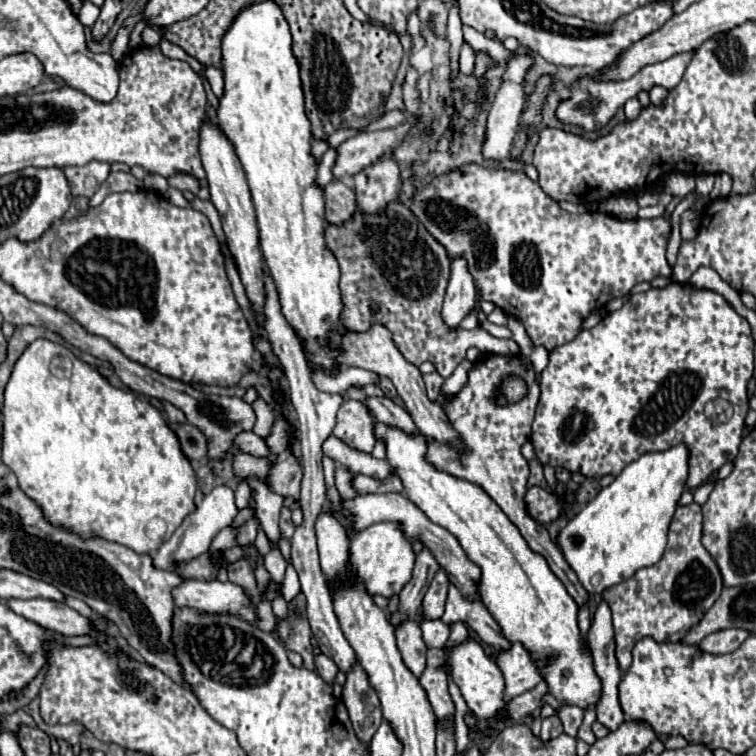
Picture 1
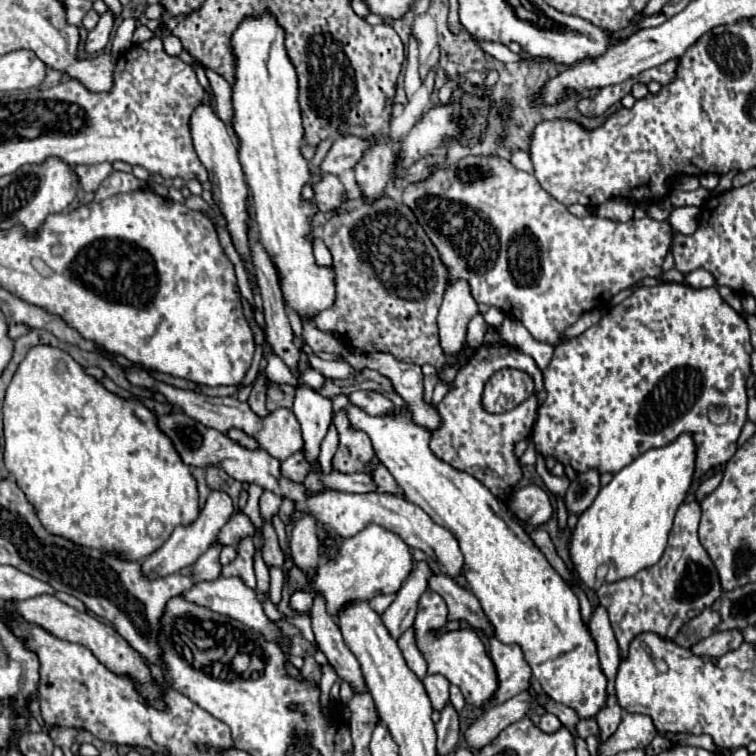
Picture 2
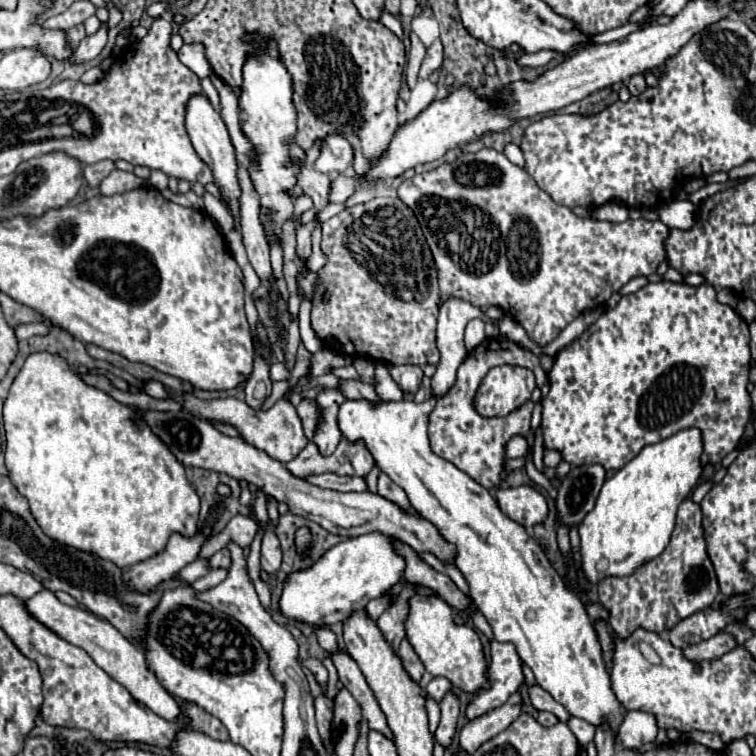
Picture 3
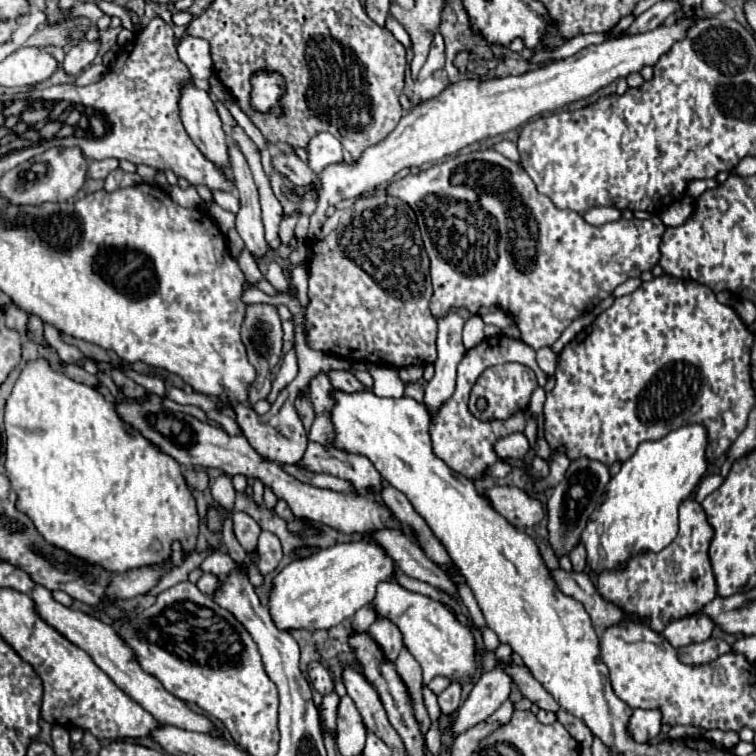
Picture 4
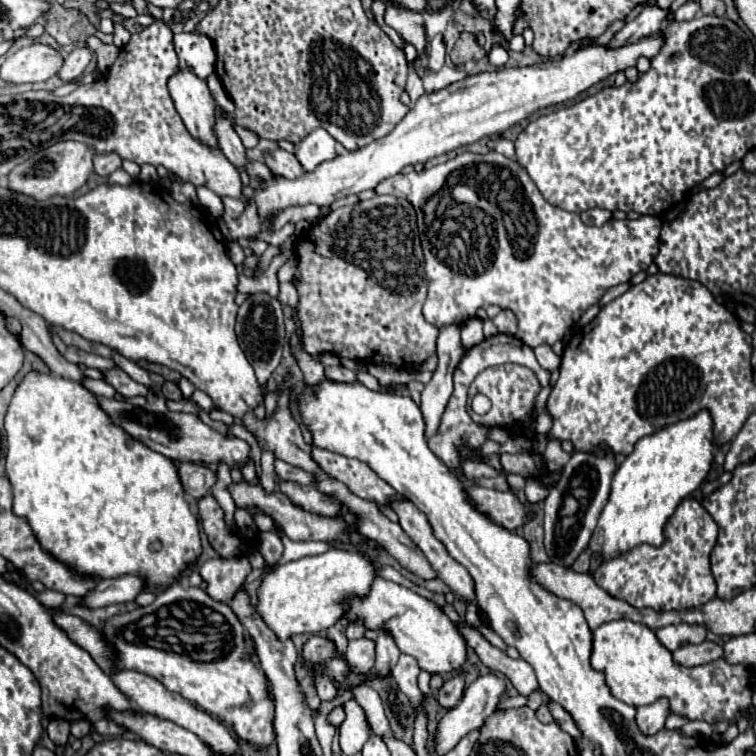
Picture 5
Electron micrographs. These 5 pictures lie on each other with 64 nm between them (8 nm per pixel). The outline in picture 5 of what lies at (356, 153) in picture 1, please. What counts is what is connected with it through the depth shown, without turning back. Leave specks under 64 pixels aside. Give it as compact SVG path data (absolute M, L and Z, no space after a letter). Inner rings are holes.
M318 128L318 130L312 130L306 138L302 138L302 142L298 142L294 146L294 156L298 158L302 168L310 172L320 162L336 156L334 144L336 144L336 140L326 130Z

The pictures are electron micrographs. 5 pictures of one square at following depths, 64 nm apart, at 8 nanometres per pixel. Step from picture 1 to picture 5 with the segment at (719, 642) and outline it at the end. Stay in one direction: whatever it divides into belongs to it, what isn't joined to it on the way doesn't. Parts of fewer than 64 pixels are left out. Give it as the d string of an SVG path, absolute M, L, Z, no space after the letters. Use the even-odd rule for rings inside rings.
M702 642L702 644L692 644L692 646L684 646L672 652L672 658L676 664L680 666L700 666L700 664L708 664L714 662L722 656L722 646L714 644L714 642Z

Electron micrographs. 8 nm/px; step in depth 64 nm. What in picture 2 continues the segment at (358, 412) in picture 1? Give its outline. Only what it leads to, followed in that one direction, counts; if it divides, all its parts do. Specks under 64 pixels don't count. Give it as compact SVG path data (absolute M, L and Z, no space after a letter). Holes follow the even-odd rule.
M342 408L333 419L338 430L339 446L332 458L332 468L344 474L368 472L370 462L374 458L370 438L360 430L352 430L348 424L348 418L342 416L342 412L346 410Z

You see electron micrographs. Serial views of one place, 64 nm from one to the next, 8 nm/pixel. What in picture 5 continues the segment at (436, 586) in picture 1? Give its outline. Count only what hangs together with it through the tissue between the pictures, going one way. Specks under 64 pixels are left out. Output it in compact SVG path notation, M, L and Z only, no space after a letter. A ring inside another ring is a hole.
M374 578L370 594L366 594L366 598L350 598L350 602L344 604L348 606L344 614L348 622L360 620L366 630L388 632L394 638L400 652L416 658L422 670L430 674L462 670L466 662L466 640L460 636L454 622L450 622L450 618L442 610L438 610L438 606L432 600L390 580Z

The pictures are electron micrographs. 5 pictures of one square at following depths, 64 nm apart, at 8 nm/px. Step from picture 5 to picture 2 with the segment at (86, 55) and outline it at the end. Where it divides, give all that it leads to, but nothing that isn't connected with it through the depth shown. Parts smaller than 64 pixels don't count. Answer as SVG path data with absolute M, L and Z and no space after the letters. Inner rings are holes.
M108 10L104 16L100 16L98 26L96 26L92 32L88 32L88 36L86 36L86 40L84 40L84 54L92 56L92 54L100 52L100 50L108 44L112 24L114 24L114 20L112 20L112 12Z

